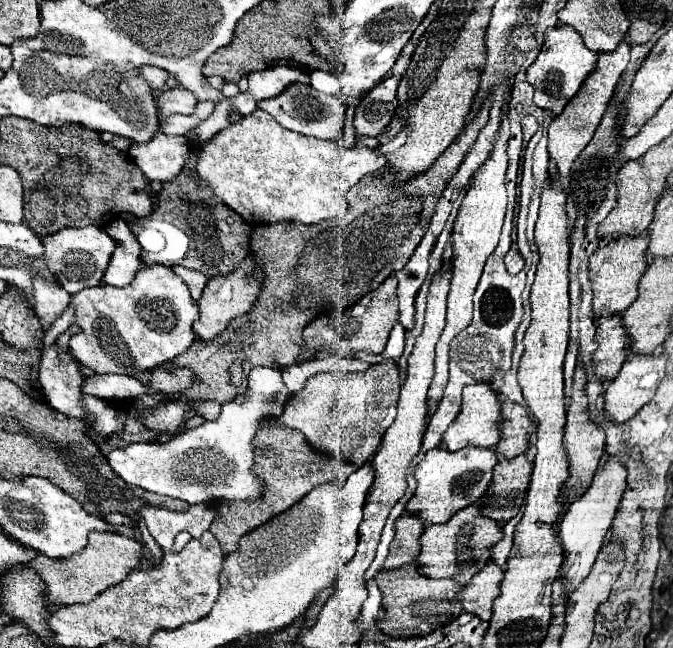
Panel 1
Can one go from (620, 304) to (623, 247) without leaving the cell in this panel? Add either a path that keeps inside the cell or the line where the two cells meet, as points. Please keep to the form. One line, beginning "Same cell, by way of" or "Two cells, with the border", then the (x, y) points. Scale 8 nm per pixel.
Same cell, by way of (626, 276)

